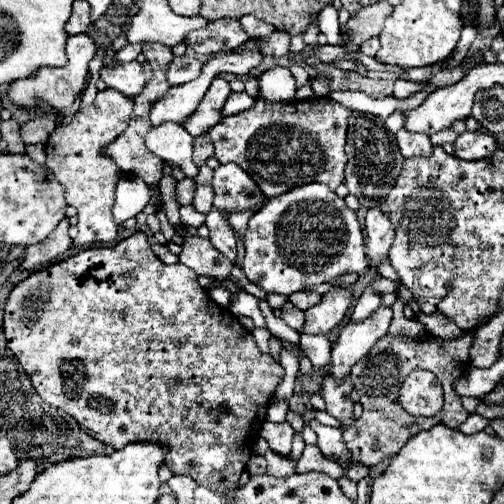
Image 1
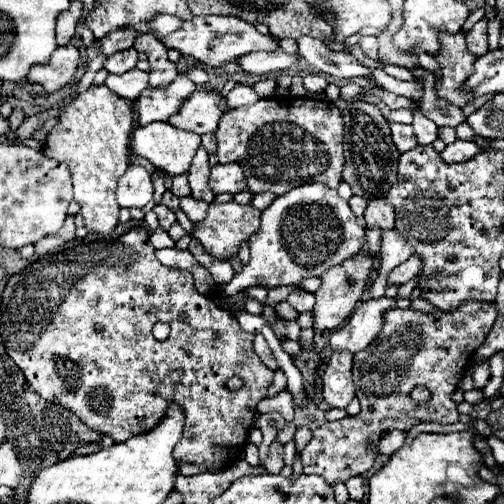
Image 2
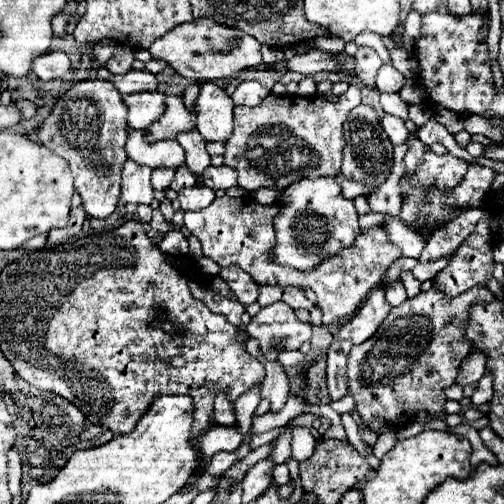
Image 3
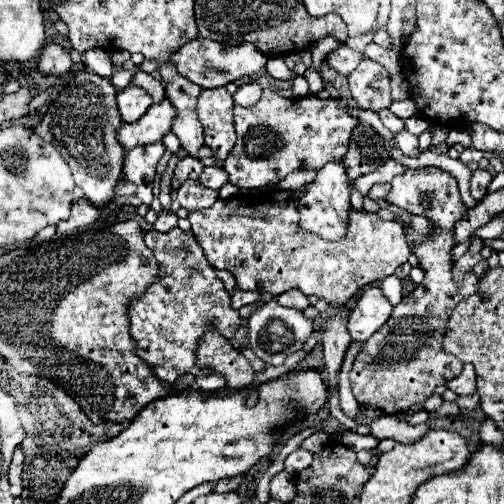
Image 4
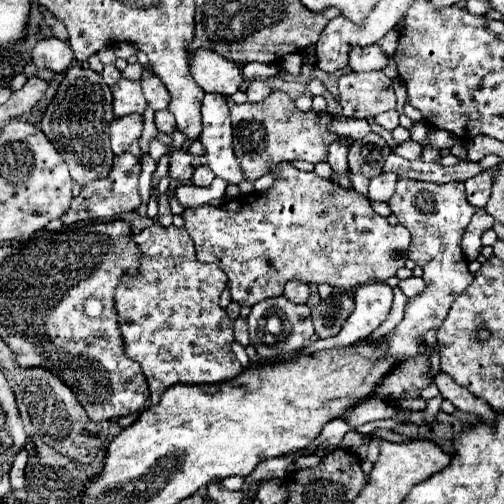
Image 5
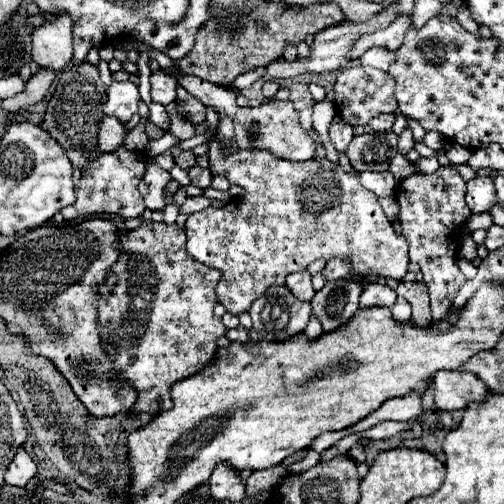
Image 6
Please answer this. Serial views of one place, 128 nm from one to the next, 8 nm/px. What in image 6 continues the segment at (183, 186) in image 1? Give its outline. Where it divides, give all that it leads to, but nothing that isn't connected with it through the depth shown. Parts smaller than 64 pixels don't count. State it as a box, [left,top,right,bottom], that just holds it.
[170,146,196,170]

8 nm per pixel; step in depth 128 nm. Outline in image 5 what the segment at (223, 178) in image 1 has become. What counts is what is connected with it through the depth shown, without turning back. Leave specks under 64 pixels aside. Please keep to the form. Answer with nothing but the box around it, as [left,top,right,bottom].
[192,166,214,186]

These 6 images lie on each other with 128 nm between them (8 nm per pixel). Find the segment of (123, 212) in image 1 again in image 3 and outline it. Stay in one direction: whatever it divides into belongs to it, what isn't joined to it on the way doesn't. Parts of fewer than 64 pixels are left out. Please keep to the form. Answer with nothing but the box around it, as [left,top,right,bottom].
[122,160,154,204]

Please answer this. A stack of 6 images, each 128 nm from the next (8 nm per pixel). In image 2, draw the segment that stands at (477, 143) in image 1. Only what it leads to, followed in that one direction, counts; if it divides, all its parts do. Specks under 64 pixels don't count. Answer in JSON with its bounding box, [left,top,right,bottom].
[440,140,482,164]

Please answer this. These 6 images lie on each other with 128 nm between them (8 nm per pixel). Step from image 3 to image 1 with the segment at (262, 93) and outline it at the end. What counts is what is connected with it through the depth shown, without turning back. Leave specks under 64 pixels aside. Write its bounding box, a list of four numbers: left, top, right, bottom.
[222,92,254,116]

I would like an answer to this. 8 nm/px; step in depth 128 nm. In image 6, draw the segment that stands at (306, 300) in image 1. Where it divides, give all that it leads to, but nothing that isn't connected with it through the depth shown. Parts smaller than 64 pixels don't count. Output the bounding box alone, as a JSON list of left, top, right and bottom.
[286,270,314,300]

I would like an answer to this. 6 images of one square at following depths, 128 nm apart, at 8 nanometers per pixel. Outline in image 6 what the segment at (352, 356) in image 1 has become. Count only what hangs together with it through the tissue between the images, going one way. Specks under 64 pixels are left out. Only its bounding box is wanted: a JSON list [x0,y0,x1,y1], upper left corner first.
[360,282,396,308]

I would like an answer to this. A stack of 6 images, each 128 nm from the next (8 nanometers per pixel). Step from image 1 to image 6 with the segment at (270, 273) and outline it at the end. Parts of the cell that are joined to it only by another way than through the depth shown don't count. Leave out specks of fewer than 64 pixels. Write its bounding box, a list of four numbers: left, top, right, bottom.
[330,116,354,152]

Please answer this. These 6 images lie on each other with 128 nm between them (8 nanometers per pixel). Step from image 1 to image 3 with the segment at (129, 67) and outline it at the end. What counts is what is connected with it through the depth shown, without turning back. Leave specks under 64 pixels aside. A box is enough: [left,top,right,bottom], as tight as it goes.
[110,70,158,96]

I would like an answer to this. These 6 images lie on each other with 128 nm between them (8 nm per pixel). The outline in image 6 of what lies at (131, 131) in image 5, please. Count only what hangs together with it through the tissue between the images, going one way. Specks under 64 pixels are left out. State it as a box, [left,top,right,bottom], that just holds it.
[96,116,126,152]

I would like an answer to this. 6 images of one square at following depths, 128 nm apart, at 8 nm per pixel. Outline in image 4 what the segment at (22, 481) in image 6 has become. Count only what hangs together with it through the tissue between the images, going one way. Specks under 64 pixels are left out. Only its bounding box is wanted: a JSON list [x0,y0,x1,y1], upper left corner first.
[8,448,24,496]

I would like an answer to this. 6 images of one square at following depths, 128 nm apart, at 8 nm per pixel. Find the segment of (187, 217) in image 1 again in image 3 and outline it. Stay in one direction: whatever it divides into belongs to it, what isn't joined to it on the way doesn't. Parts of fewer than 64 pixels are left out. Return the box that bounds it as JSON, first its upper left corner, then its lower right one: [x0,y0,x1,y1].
[178,184,216,210]

